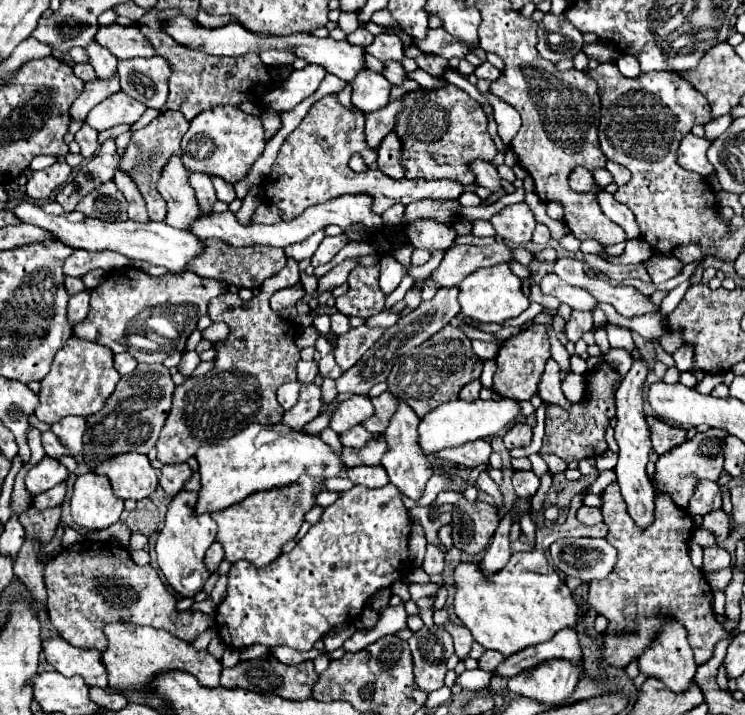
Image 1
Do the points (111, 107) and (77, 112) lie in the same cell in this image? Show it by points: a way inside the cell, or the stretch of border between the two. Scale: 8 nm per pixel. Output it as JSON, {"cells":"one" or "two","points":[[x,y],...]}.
{"cells":"two","points":[[85,121],[88,112],[96,104],[121,91]]}

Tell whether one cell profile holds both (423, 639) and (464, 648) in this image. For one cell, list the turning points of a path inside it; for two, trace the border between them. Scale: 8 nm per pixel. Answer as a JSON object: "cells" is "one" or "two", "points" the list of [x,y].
{"cells":"two","points":[[445,625],[446,630],[452,635],[455,653]]}

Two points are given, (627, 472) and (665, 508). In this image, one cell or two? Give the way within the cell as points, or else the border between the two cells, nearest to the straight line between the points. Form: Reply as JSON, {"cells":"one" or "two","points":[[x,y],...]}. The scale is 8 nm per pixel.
{"cells":"two","points":[[617,483],[625,505],[627,505],[628,514],[638,525],[638,528],[641,529],[648,529],[654,523],[656,492]]}

